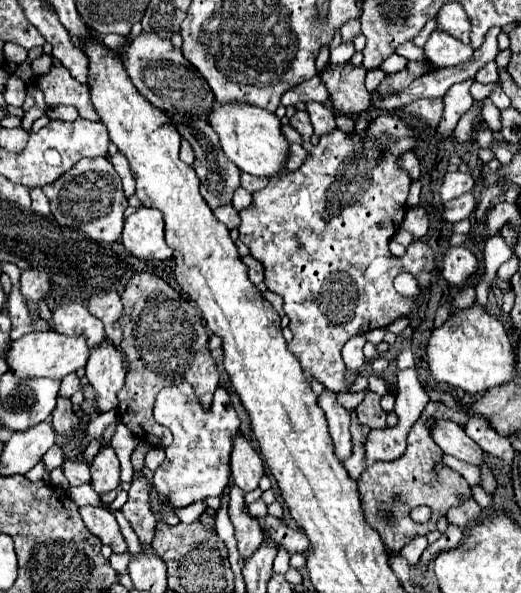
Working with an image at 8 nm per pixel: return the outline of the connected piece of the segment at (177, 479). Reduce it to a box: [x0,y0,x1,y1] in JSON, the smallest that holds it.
[153,382,241,508]

